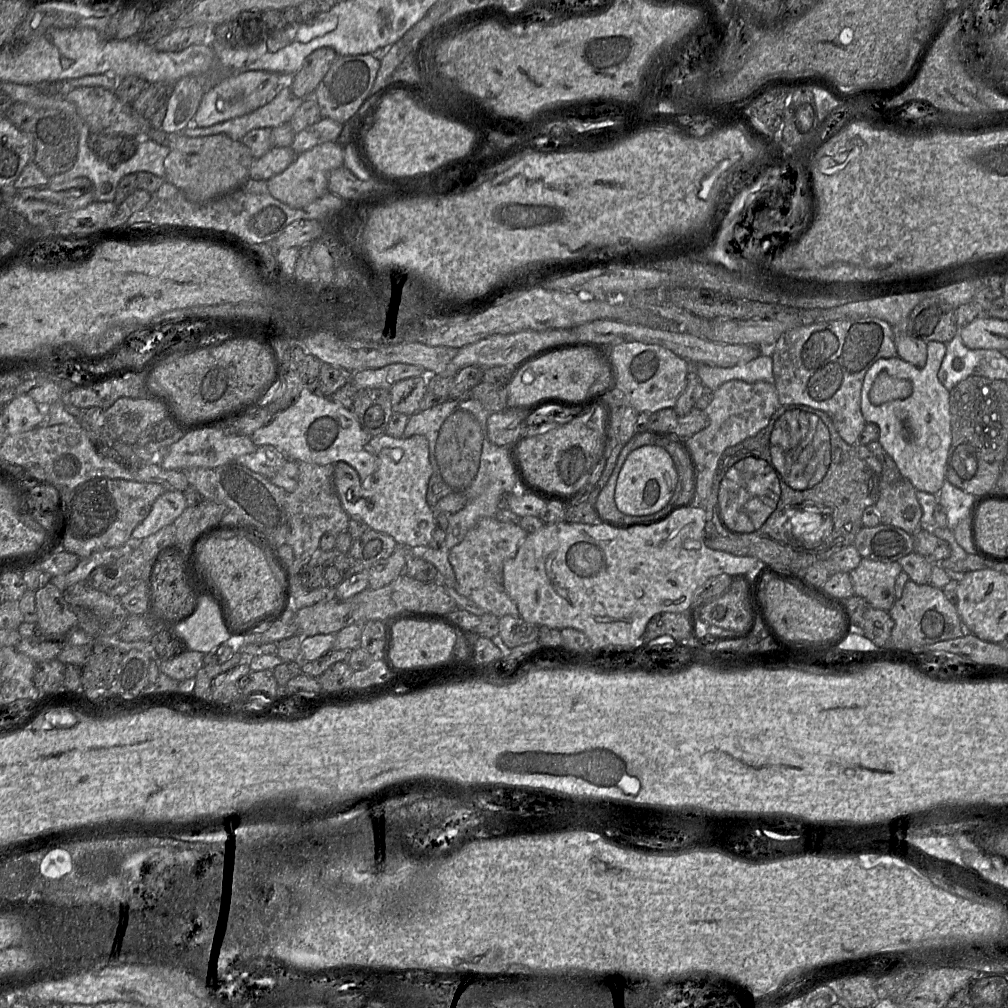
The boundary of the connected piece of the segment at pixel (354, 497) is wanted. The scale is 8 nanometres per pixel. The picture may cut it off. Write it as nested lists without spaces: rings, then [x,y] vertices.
[[[384,433],[370,439],[369,449],[374,454],[374,471],[367,477],[360,476],[353,467],[343,461],[333,465],[334,487],[343,510],[350,518],[364,521],[370,529],[391,536],[398,547],[414,551],[429,547],[436,525],[434,510],[426,501],[427,485],[432,474],[426,437],[413,435],[409,438],[394,438]]]

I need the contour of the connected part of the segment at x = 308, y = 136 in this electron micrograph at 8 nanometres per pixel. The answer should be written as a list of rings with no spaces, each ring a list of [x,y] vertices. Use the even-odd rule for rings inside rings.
[[[321,118],[317,123],[296,133],[291,148],[302,153],[326,142],[335,142],[343,129],[343,124],[330,118]]]

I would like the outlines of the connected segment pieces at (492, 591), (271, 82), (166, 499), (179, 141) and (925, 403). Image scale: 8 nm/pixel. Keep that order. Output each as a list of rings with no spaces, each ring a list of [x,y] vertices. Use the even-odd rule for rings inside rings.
[[[483,517],[470,529],[464,539],[455,545],[449,552],[449,562],[455,573],[455,589],[461,595],[473,601],[486,613],[497,617],[511,615],[519,617],[519,611],[515,602],[510,598],[503,585],[503,568],[507,560],[513,558],[521,543],[528,533],[519,524],[505,523],[498,521],[495,517]]]
[[[260,70],[227,74],[207,91],[194,116],[197,127],[209,127],[249,114],[272,101],[284,87],[290,87],[294,74],[280,74]]]
[[[165,490],[153,503],[148,516],[133,530],[132,543],[138,543],[161,528],[173,524],[186,507],[182,491]]]
[[[170,133],[168,147],[170,153],[164,160],[165,179],[193,202],[207,202],[230,193],[250,178],[254,157],[241,140],[233,140],[224,134],[191,138]]]
[[[927,342],[927,359],[923,367],[901,359],[880,358],[867,370],[861,389],[861,412],[867,423],[879,427],[878,442],[893,458],[902,478],[907,479],[917,491],[939,493],[946,479],[946,461],[951,445],[950,392],[938,378],[938,371],[946,354],[947,344]],[[880,372],[911,381],[912,394],[906,399],[897,399],[874,405],[869,392]]]

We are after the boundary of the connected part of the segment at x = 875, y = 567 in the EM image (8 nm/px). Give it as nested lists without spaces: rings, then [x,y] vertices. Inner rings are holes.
[[[862,557],[859,565],[849,572],[854,594],[862,597],[868,606],[888,611],[895,599],[895,580],[902,571],[898,561],[879,561]]]

